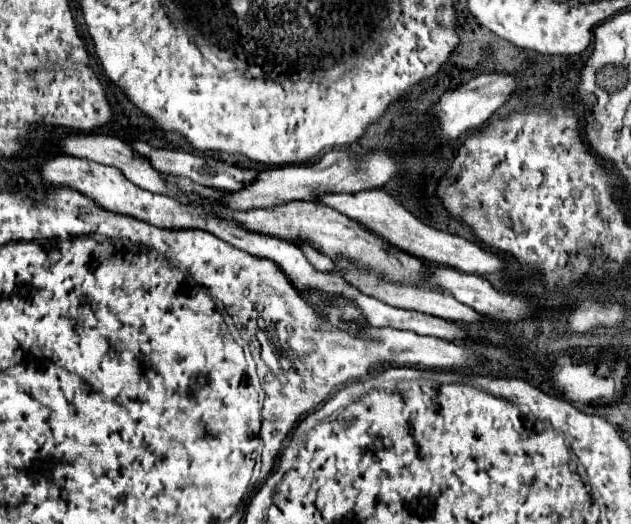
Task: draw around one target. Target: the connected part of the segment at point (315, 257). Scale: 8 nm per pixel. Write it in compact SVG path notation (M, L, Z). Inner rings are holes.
M298 240L296 246L302 250L302 254L310 260L310 264L312 264L316 270L320 270L320 272L338 272L336 264L334 264L328 256L324 256L324 254L318 252L316 248L310 248L310 244L306 244L304 240Z

